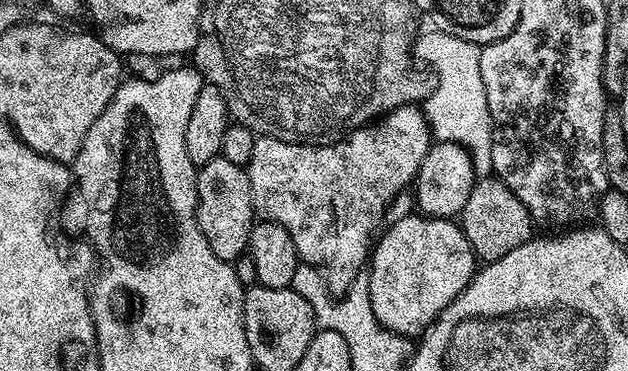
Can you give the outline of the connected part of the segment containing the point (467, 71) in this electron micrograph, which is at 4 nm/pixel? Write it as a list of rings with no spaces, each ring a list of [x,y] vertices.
[[[429,28],[426,34],[425,31],[418,33],[415,58],[418,63],[437,73],[437,91],[428,95],[423,106],[432,137],[438,142],[459,144],[469,151],[473,158],[473,169],[478,175],[492,175],[493,117],[489,114],[487,92],[483,88],[483,72],[479,72],[481,46],[447,30]]]

